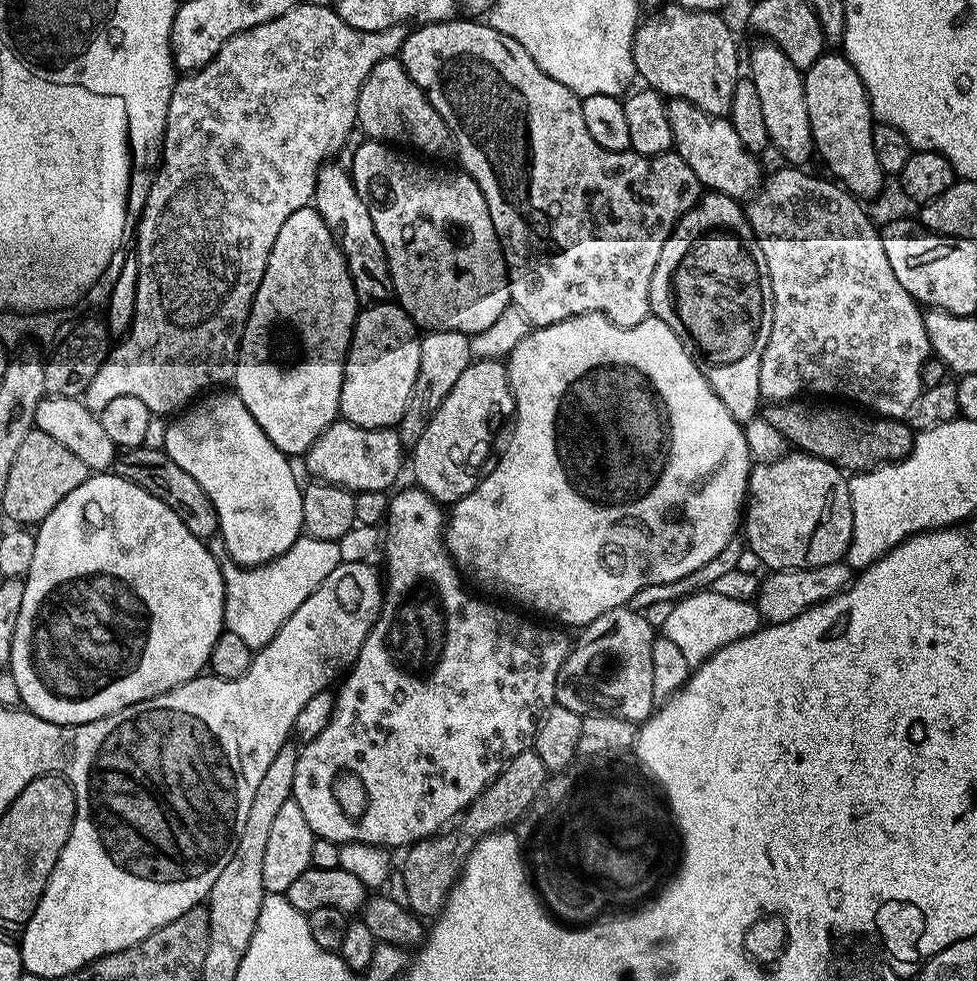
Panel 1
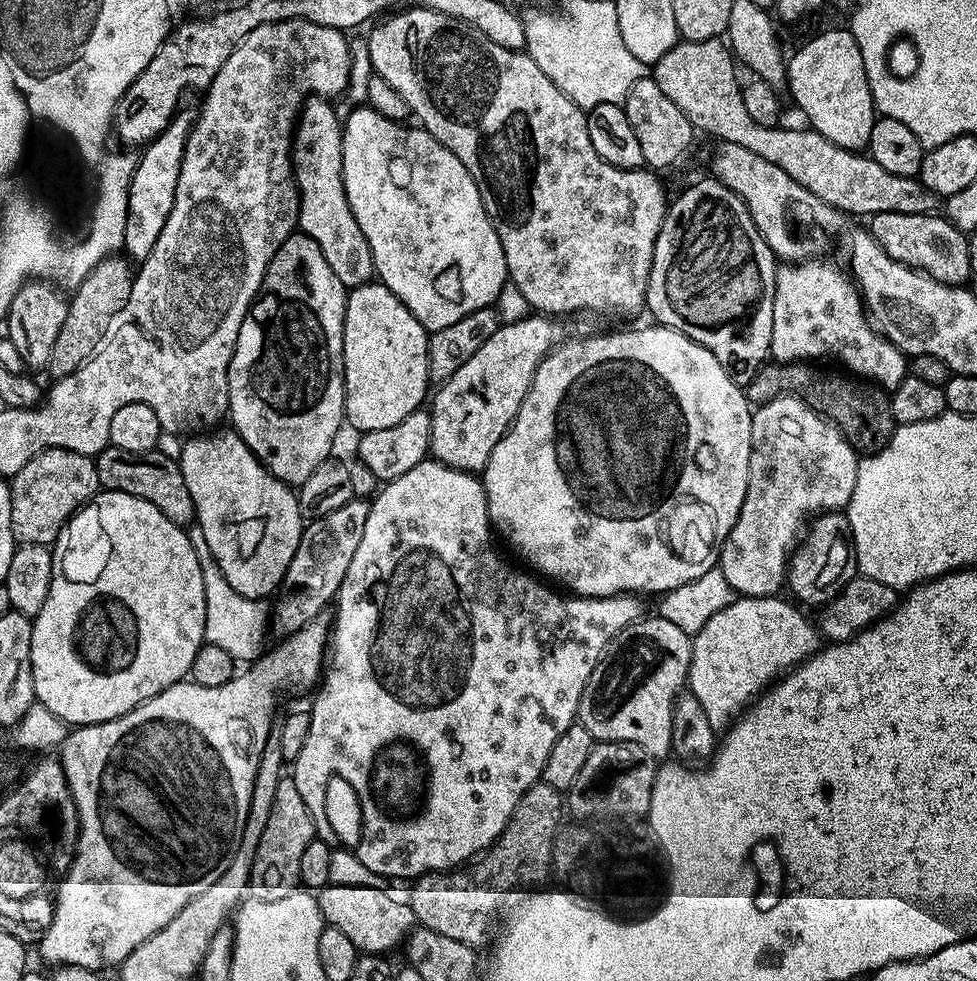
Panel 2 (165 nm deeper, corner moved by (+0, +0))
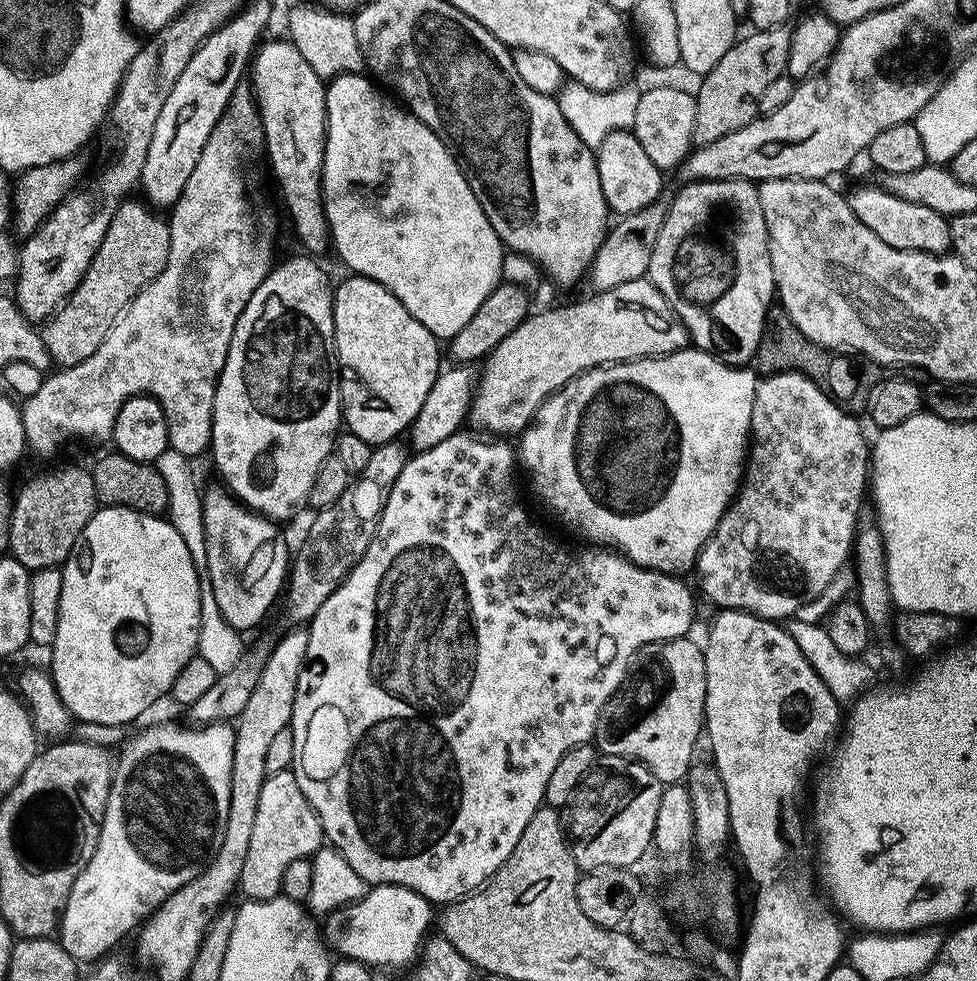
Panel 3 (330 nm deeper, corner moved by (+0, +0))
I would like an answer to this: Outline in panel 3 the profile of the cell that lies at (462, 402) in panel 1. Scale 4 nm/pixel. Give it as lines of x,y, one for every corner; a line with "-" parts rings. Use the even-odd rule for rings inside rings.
647,278
622,282
622,286
588,294
585,300
564,304
561,308
548,308
545,312
533,311
517,328
510,330
510,334
506,334
506,338
502,338
502,342
498,342
498,346
494,346
494,350
483,361
484,373
479,373
476,391
472,393
467,423
473,424
471,427
481,433
495,434
500,438
507,437
507,432
519,434
531,424
547,396
552,396
583,372
600,368
604,364
621,364
647,356
665,356
671,352
680,352
689,344
686,326
670,302
666,302
664,295

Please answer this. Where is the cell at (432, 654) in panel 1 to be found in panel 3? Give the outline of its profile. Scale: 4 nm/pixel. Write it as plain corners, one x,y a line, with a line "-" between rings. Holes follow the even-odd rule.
468,430
455,432
446,442
438,442
425,452
415,453
398,474
398,482
390,490
386,498
386,506
382,510
382,518
378,522
378,530
362,558
352,568
352,573
347,576
322,602
322,610
314,614
314,618
307,625
308,645
306,646
306,658
302,662
302,674
298,674
298,690
294,694
294,710
292,711
291,730
294,734
294,758
292,759
291,771
306,794
306,802
318,814
320,825
324,831
327,843
344,856
346,862
357,872
368,886
378,884
397,884
406,886
418,894
422,894
436,906
447,906
456,900
461,900
472,892
476,892
498,869
514,854
514,846
518,846
518,838
522,838
522,830
530,823
530,818
544,804
546,794
546,782
550,782
550,774
554,774
554,766
558,766
562,754
566,750
574,750
574,746
582,746
589,743
596,735
596,723
600,717
600,711
606,706
608,699
618,691
624,682
624,675
628,672
628,664
632,656
642,646
653,644
659,640
679,640
687,637
692,628
692,619
696,616
696,600
692,592
678,576
667,576
664,572
655,572
649,568
639,568
634,562
630,562
619,552
603,546
580,546
584,548
563,548
552,536
547,536
540,529
540,524
528,513
526,505
520,501
520,488
516,485
516,468
518,472
518,456
508,445
509,441
504,438
485,438
480,434
473,434

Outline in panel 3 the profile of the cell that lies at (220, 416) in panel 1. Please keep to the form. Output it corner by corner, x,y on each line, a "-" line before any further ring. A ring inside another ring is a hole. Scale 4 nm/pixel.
205,487
202,495
206,542
202,564
210,574
214,602
218,602
222,618
226,618
237,632
244,634
247,628
258,627
264,615
271,610
272,603
275,600
277,603
290,571
290,548
288,552
288,544
277,521
245,508
227,488

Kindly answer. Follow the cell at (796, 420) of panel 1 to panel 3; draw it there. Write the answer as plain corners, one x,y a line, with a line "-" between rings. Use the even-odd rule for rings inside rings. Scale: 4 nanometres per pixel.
779,306
769,308
766,314
762,338
754,357
754,368
764,376
773,376
776,372
801,372
832,397
840,408
853,414
863,413
867,409
868,398
865,393
874,390
874,386
878,386
878,382
886,376
885,369
873,360
858,355
849,358
810,342
806,334
796,329
786,310

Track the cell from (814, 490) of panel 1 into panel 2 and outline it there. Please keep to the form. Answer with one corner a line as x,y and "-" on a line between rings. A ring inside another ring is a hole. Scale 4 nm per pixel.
843,511
826,512
817,515
811,521
810,527
803,533
796,551
792,553
788,561
786,588
787,591
793,592
791,595
801,605
823,606
829,604
841,588
845,588
851,582
857,572
852,551
852,531
848,525
847,515

